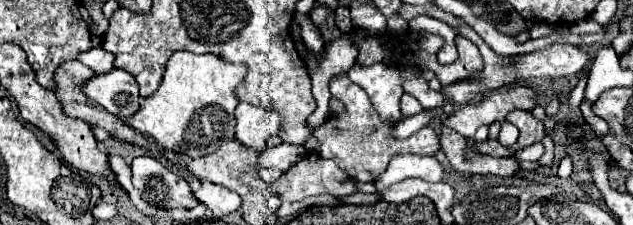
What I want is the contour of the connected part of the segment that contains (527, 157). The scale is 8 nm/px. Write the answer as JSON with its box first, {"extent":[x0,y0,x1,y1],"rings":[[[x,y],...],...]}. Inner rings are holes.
{"extent":[515,143,544,162],"rings":[[[535,143],[527,147],[527,149],[521,149],[519,153],[515,153],[515,157],[519,161],[537,162],[541,159],[541,155],[544,153],[544,146],[542,143]]]}

